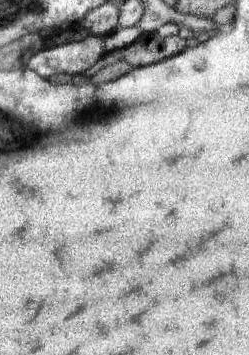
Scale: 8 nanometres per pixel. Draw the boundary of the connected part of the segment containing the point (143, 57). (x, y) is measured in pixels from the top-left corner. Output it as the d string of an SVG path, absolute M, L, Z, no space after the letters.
M157 32L143 33L134 43L131 43L131 46L110 53L105 52L99 62L82 75L91 78L102 68L111 66L119 60L125 60L133 68L139 68L171 58L175 54L181 54L185 47L185 40L181 39L179 35L160 38Z

